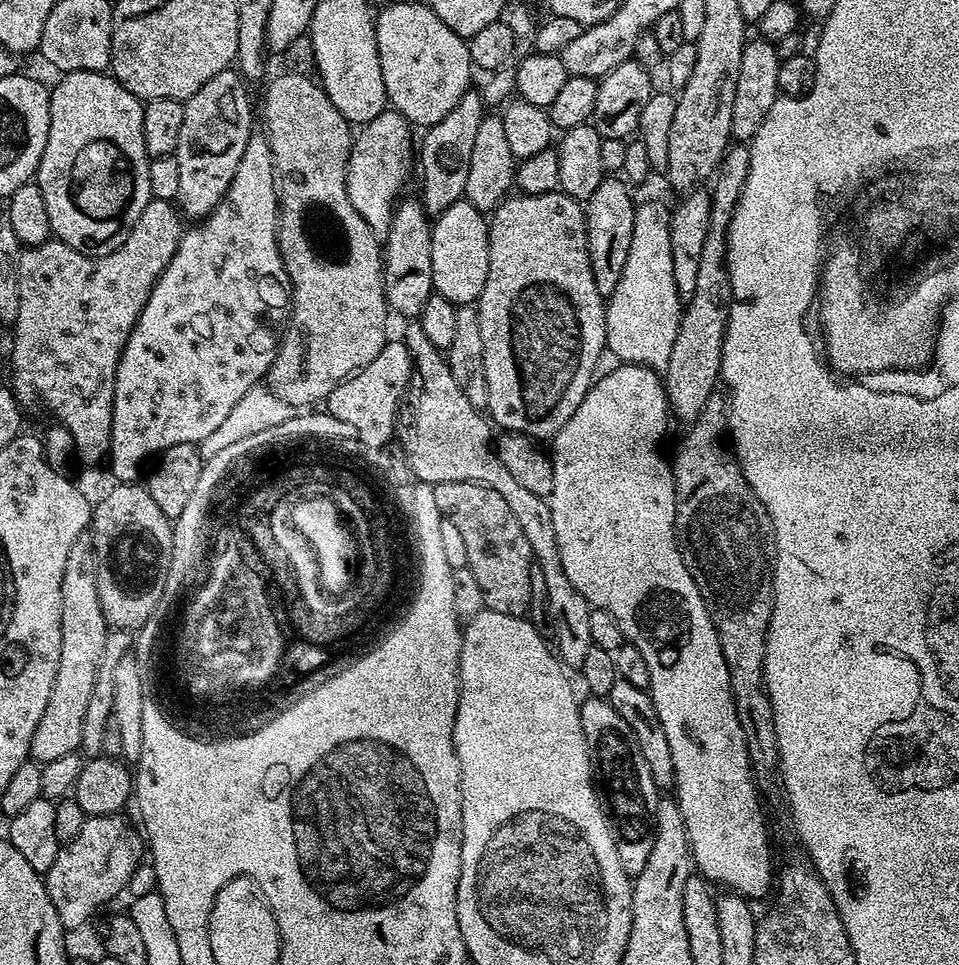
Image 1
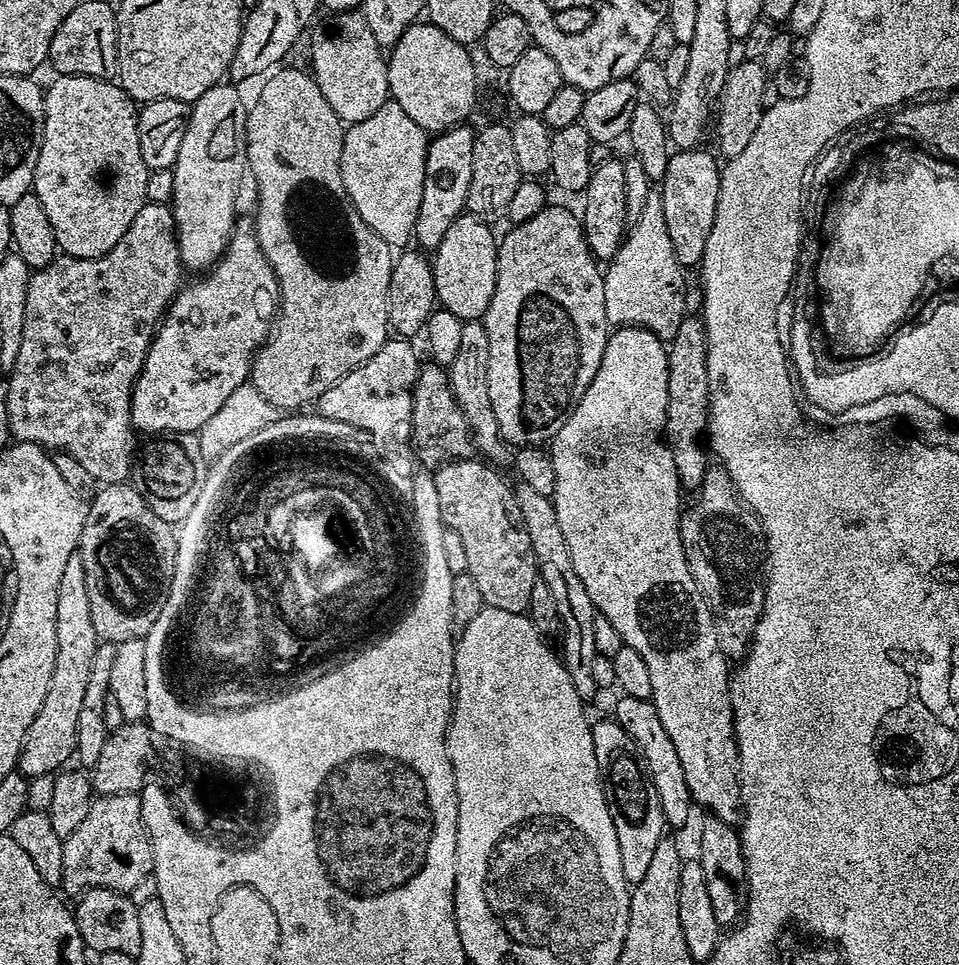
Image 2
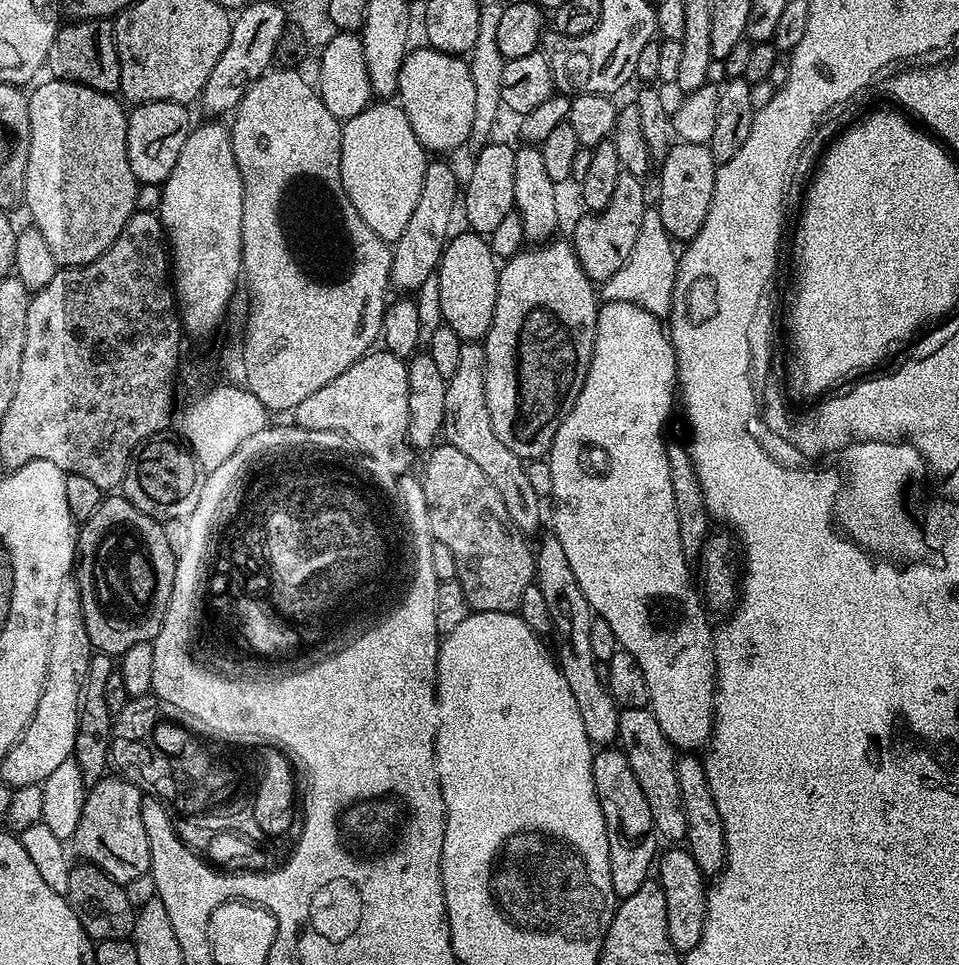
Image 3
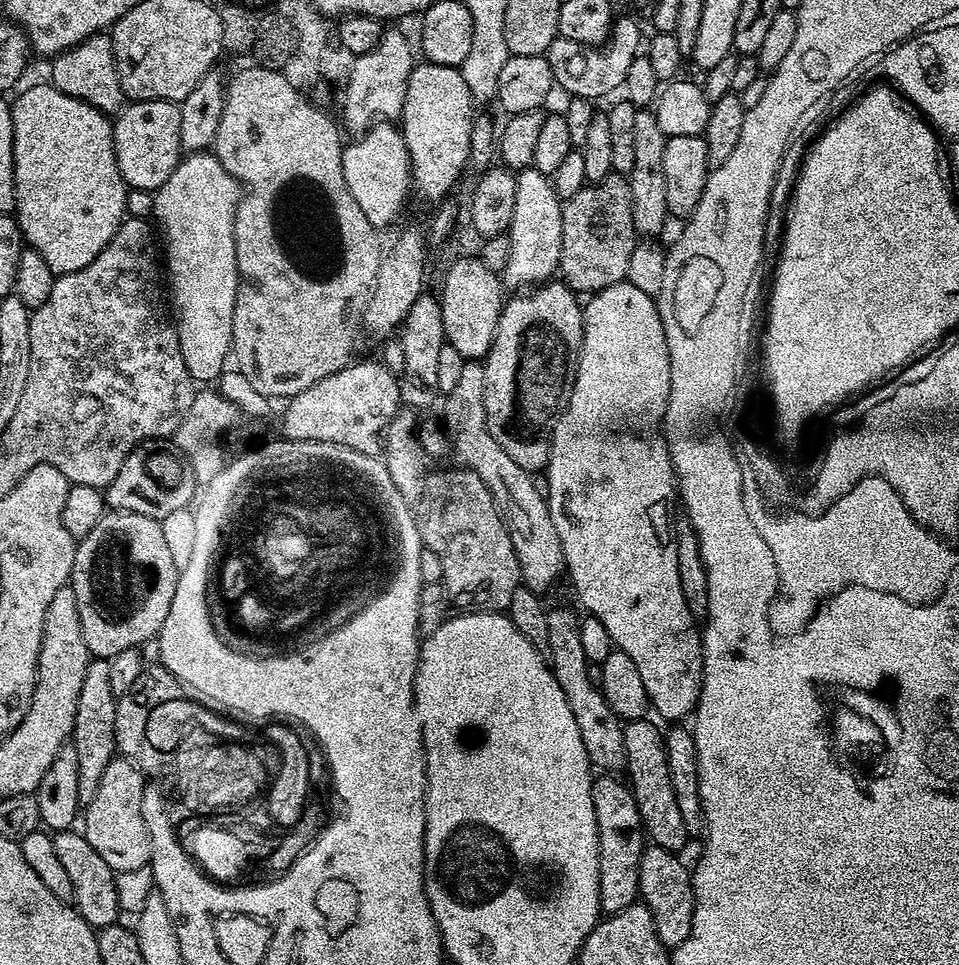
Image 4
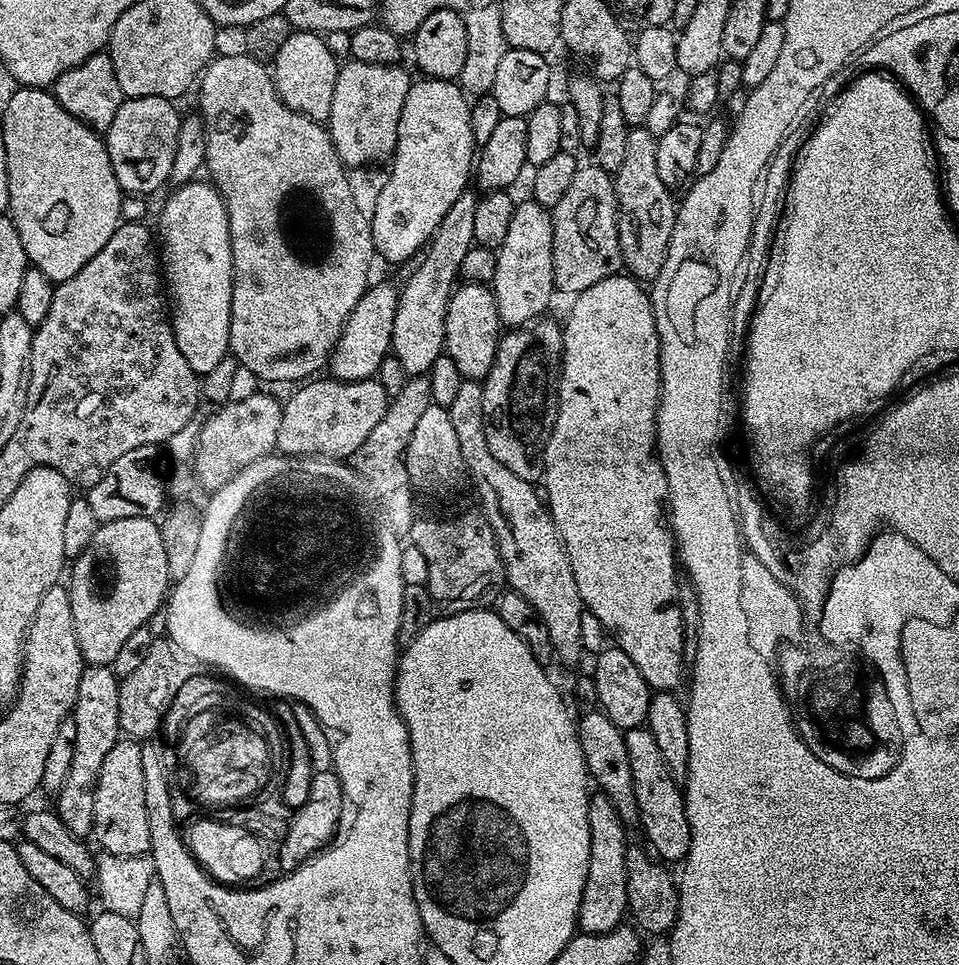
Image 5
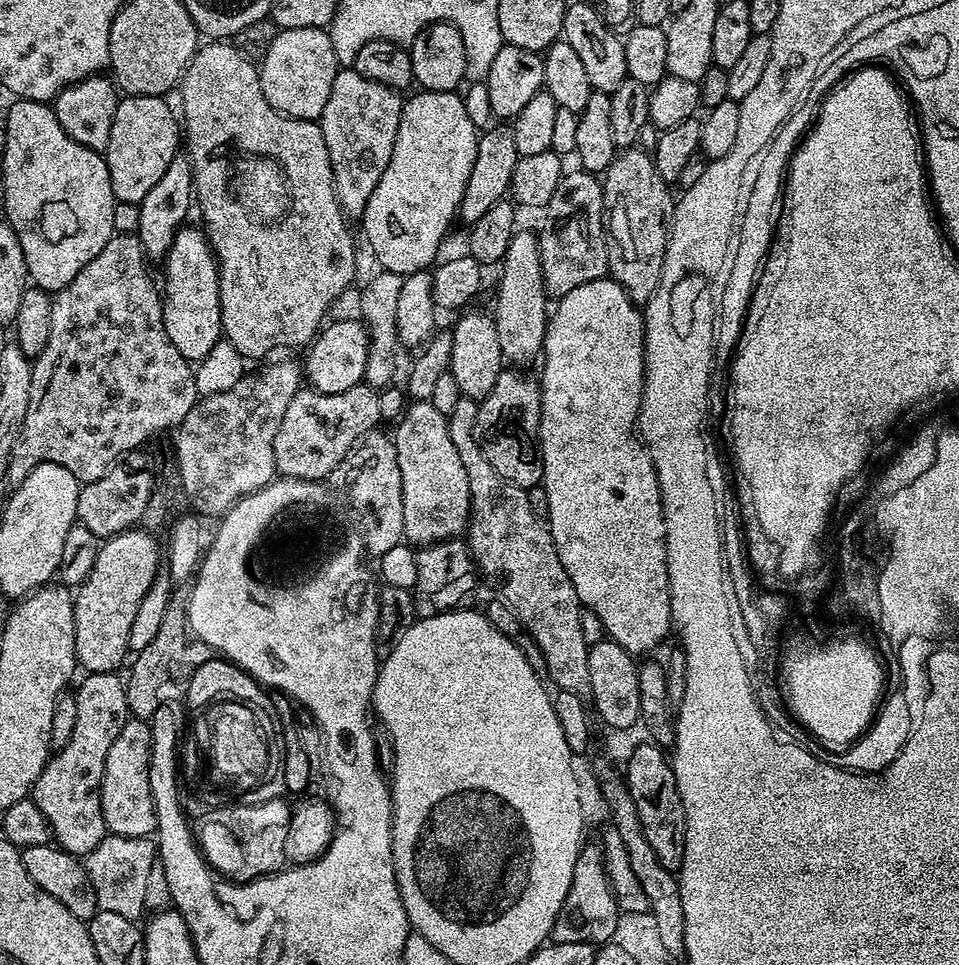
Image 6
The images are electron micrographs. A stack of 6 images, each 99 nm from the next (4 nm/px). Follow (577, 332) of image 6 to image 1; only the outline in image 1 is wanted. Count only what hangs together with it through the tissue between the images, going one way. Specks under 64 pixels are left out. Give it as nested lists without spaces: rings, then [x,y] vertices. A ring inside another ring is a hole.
[[[621,363],[618,367],[620,368],[606,373],[604,377],[601,375],[593,383],[588,389],[586,398],[582,398],[582,406],[574,410],[570,422],[566,422],[566,426],[562,426],[562,430],[558,430],[550,440],[550,445],[552,444],[550,455],[554,466],[554,490],[548,500],[548,505],[554,518],[554,534],[558,534],[562,568],[566,570],[566,576],[570,578],[570,582],[574,582],[578,594],[582,594],[582,598],[586,598],[593,608],[606,610],[606,614],[610,614],[610,618],[618,622],[625,641],[638,646],[642,658],[646,658],[646,667],[650,669],[650,682],[647,689],[652,694],[654,710],[658,710],[662,730],[666,730],[666,742],[670,742],[670,755],[674,758],[674,774],[676,775],[674,795],[682,810],[682,818],[686,822],[695,871],[713,885],[728,884],[724,886],[738,896],[745,898],[764,896],[768,892],[768,887],[770,887],[769,892],[773,887],[774,868],[772,872],[772,844],[768,841],[768,824],[764,821],[764,808],[760,805],[761,789],[754,775],[752,758],[748,755],[744,724],[738,722],[738,714],[730,690],[730,670],[726,666],[726,658],[718,642],[716,627],[710,618],[706,602],[686,566],[684,555],[680,552],[680,543],[676,540],[676,487],[672,477],[672,465],[669,457],[667,455],[664,457],[660,453],[660,439],[668,428],[668,420],[670,421],[664,381],[659,371],[648,368],[646,365]]]

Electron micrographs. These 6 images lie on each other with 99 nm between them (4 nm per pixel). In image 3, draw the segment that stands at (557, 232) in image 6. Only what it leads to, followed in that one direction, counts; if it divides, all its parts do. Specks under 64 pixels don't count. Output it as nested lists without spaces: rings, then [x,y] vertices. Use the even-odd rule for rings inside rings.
[[[621,171],[610,203],[598,213],[584,214],[574,228],[572,245],[584,273],[595,283],[611,278],[629,258],[648,207],[641,177]]]

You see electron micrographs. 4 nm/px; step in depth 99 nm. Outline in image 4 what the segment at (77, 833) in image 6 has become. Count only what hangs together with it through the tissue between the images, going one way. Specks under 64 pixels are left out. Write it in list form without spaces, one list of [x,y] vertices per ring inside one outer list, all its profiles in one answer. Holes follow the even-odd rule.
[[[104,658],[89,659],[86,666],[86,678],[82,678],[82,694],[78,694],[78,710],[74,714],[74,726],[70,742],[78,750],[78,790],[76,797],[81,805],[87,806],[98,790],[98,781],[102,778],[106,766],[117,755],[114,738],[114,710],[117,696],[110,690],[110,666]]]

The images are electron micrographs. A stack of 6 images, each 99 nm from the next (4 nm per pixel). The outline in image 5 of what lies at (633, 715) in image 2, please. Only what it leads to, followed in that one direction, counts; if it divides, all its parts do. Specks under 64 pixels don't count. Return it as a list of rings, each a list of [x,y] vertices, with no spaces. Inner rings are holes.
[[[646,726],[627,729],[624,732],[624,741],[630,754],[630,775],[634,777],[634,798],[638,798],[639,827],[644,828],[644,836],[649,844],[647,847],[661,861],[683,861],[690,850],[690,822],[686,818],[681,785],[670,774],[666,766],[666,758],[662,758],[662,753],[658,750],[658,742]]]

